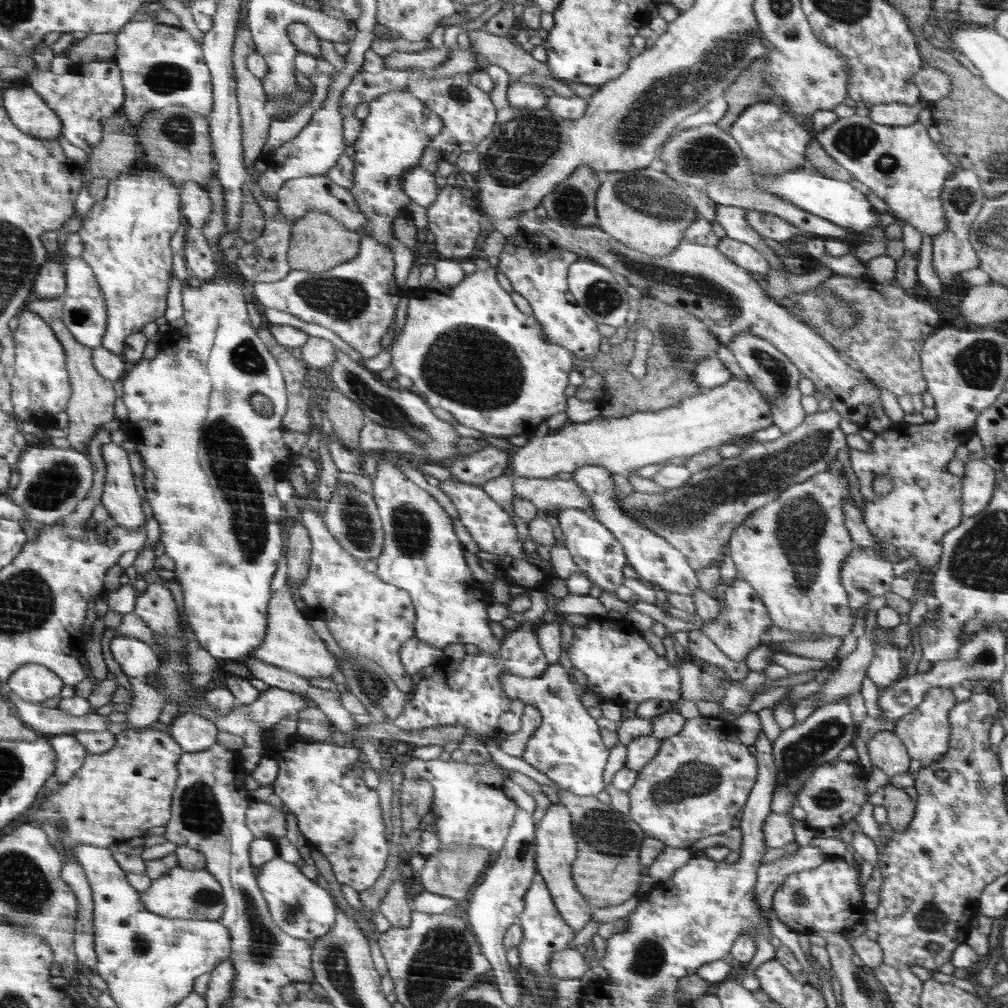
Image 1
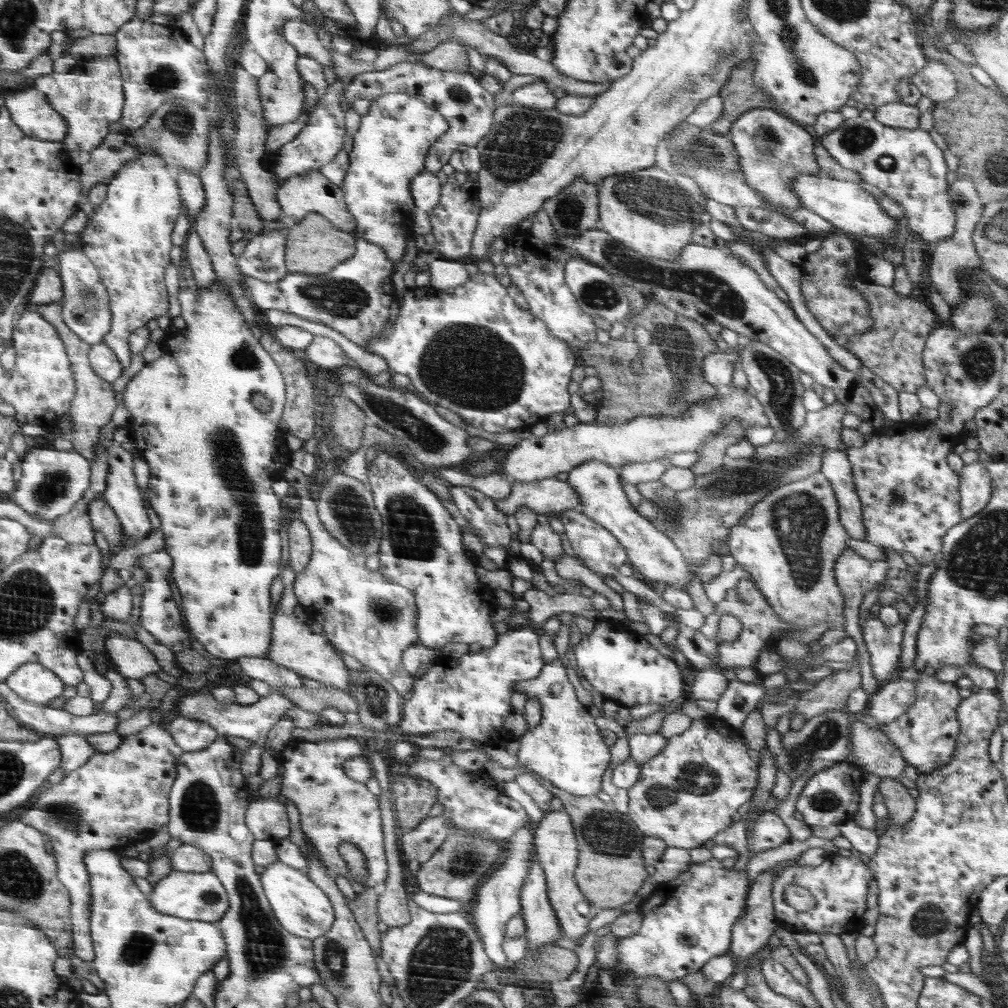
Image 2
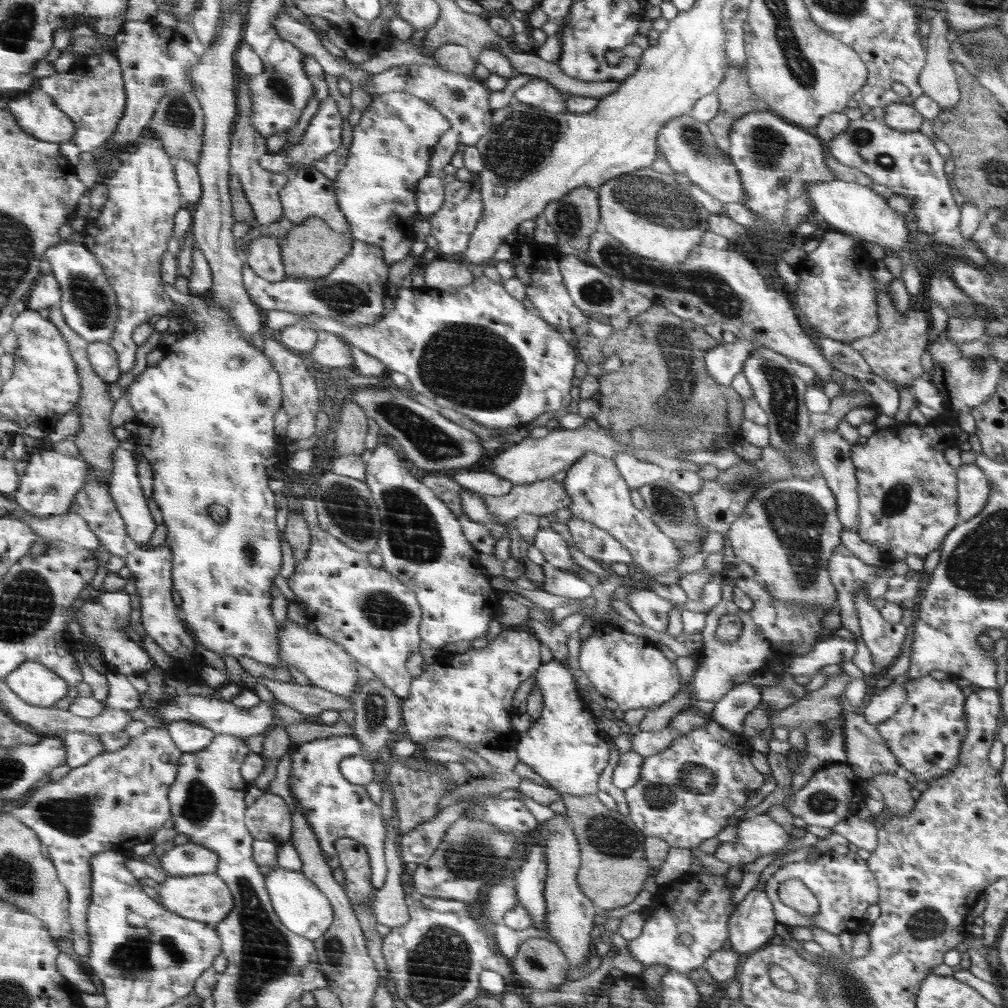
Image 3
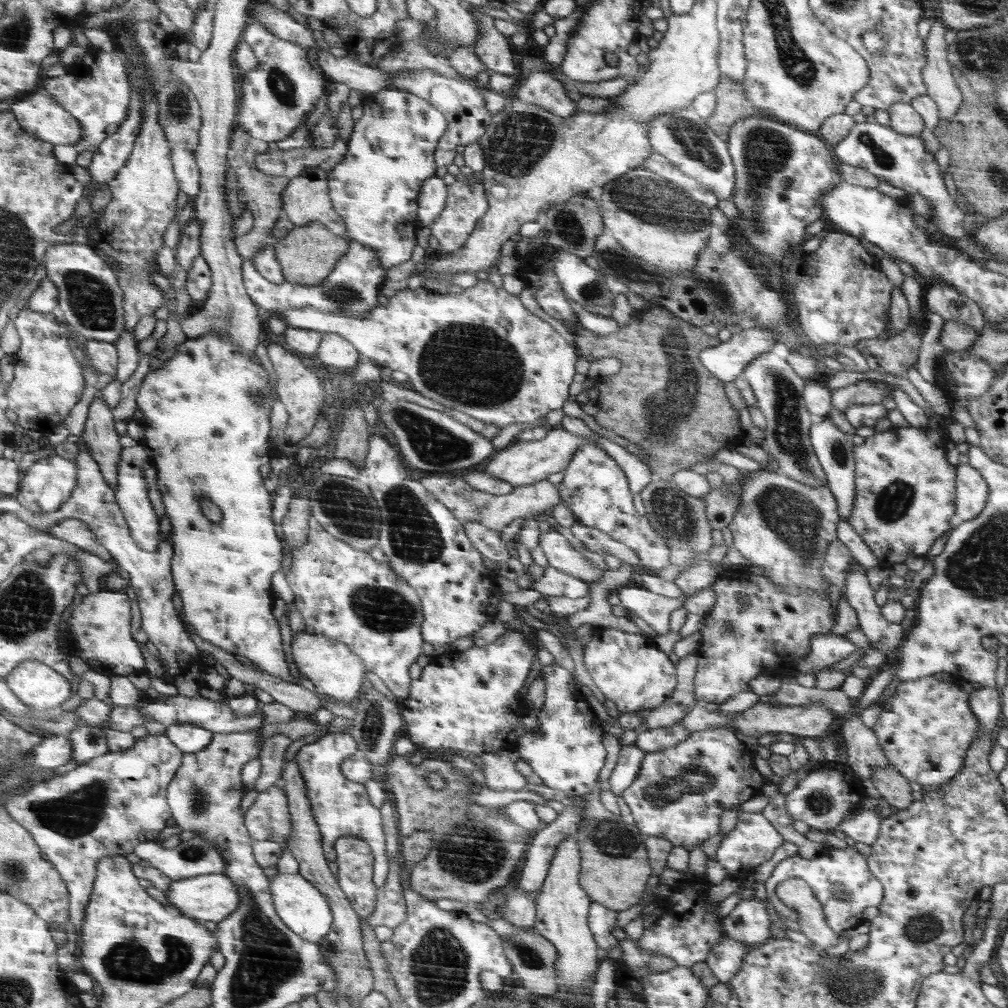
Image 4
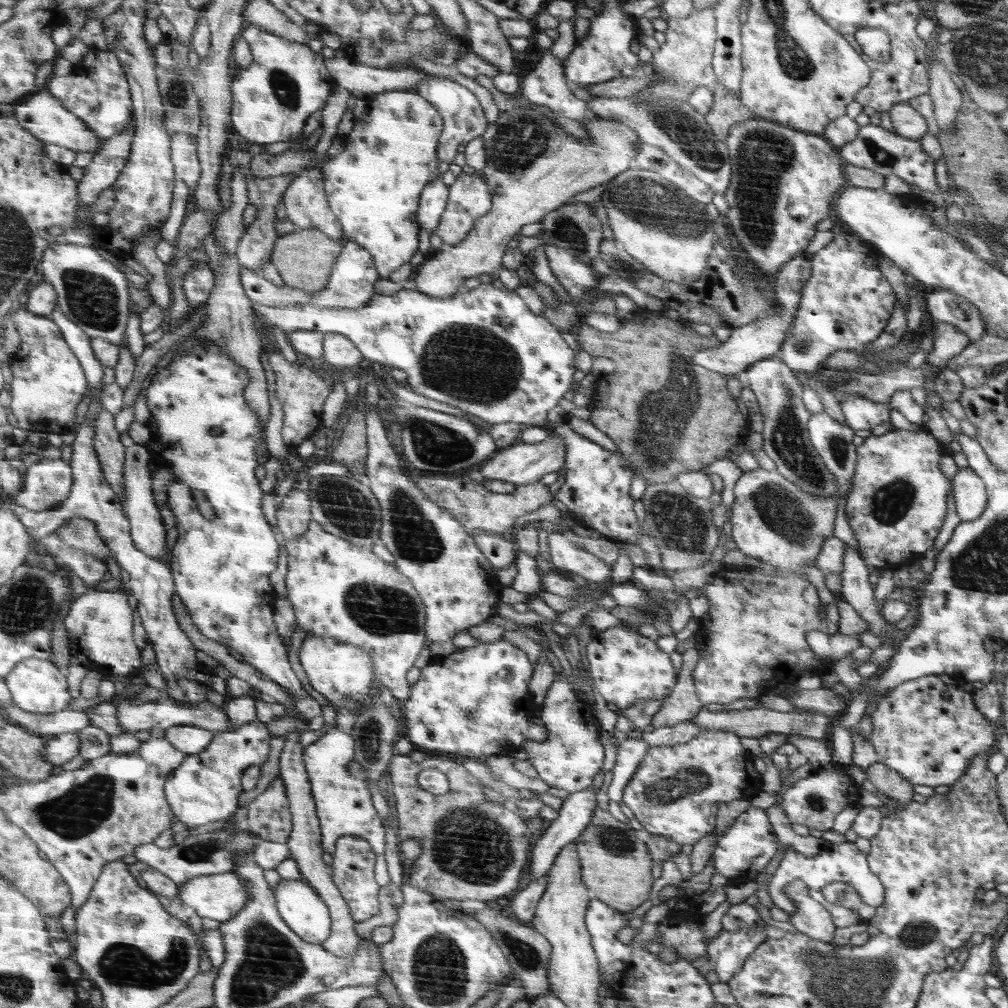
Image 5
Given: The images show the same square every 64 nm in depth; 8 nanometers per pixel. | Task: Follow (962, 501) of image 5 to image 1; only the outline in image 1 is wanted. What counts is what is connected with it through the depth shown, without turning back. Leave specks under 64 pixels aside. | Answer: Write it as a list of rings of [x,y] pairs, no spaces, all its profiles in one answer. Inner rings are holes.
[[[982,459],[966,460],[965,465],[963,510],[970,518],[988,506],[995,489],[996,471]]]

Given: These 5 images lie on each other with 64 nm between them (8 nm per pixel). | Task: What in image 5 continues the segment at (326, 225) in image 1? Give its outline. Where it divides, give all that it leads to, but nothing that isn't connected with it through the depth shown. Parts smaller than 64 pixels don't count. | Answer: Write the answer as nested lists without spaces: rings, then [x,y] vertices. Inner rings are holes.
[[[294,229],[279,237],[271,253],[271,261],[276,265],[286,285],[313,293],[329,284],[333,266],[340,256],[342,244],[339,239],[330,238],[318,229]]]

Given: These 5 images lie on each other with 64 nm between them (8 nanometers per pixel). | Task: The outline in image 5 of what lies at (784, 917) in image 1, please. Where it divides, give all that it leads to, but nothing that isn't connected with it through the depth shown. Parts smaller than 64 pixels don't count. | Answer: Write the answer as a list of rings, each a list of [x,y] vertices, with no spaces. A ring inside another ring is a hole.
[[[846,841],[840,845],[825,845],[818,854],[812,857],[804,856],[795,851],[794,848],[786,851],[782,860],[776,868],[776,872],[772,874],[770,882],[768,882],[768,894],[776,907],[784,911],[789,916],[794,915],[797,910],[796,905],[792,903],[792,899],[786,895],[786,886],[790,882],[802,880],[802,884],[806,884],[808,888],[808,896],[812,900],[816,900],[832,917],[832,923],[836,928],[848,927],[863,923],[858,912],[844,908],[844,906],[834,905],[827,902],[822,894],[822,889],[834,882],[844,882],[856,889],[856,893],[862,899],[862,902],[874,908],[880,907],[885,901],[885,886],[881,880],[874,875],[869,868],[868,855],[862,853],[856,847],[856,843]]]

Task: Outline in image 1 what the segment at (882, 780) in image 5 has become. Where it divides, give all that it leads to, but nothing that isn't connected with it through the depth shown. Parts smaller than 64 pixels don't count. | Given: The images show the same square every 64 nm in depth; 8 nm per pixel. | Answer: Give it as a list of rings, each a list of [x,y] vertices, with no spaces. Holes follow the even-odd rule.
[[[890,782],[882,789],[884,791],[882,806],[887,812],[887,822],[892,826],[895,834],[902,834],[906,832],[916,816],[917,803],[910,798],[904,789],[897,788]]]

